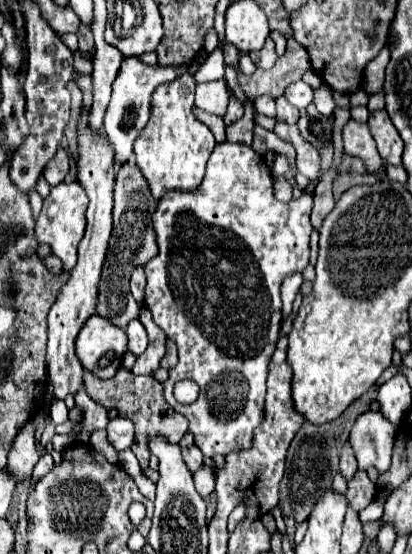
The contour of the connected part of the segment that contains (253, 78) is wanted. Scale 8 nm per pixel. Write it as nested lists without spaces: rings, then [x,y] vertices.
[[[292,37],[288,39],[286,45],[286,53],[276,61],[276,65],[270,71],[262,71],[256,69],[254,75],[244,75],[238,69],[238,49],[228,47],[224,49],[224,59],[228,65],[232,65],[238,71],[238,81],[242,85],[242,89],[248,93],[248,97],[260,97],[264,93],[272,93],[272,97],[278,97],[284,93],[284,89],[298,81],[302,77],[302,73],[306,73],[310,69],[310,61],[306,55],[306,49],[296,43]]]

